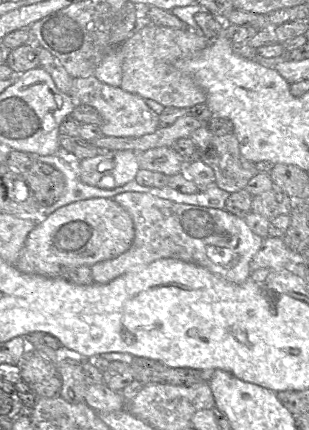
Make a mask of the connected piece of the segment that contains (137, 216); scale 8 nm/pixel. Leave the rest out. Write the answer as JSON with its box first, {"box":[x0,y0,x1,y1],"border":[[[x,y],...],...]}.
{"box":[90,192,264,284],"border":[[[125,192],[113,200],[131,216],[135,237],[131,247],[120,256],[90,267],[94,283],[107,284],[125,273],[168,258],[199,265],[235,284],[250,278],[250,263],[264,239],[253,233],[244,219],[225,209],[175,203],[149,193]]]}

